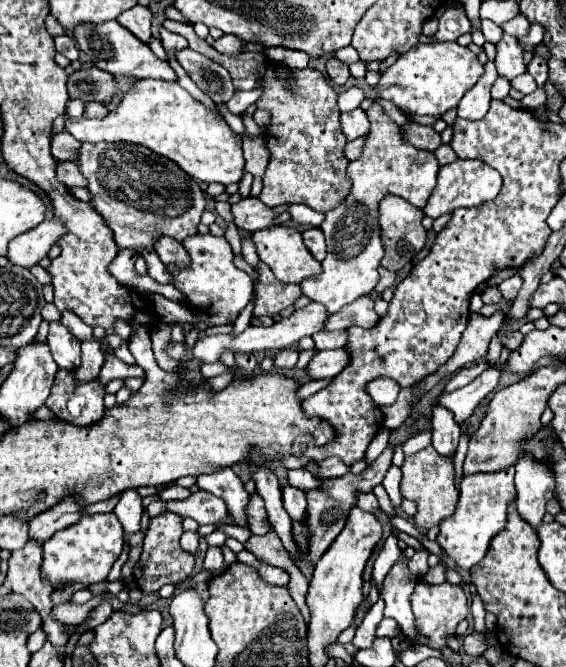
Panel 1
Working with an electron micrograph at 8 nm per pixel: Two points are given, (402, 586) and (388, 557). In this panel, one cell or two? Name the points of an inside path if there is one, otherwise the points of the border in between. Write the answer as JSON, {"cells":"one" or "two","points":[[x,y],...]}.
{"cells":"two","points":[[379,590],[382,588],[382,581],[384,581],[386,575],[392,570],[394,565],[397,565],[403,559],[403,556]]}

